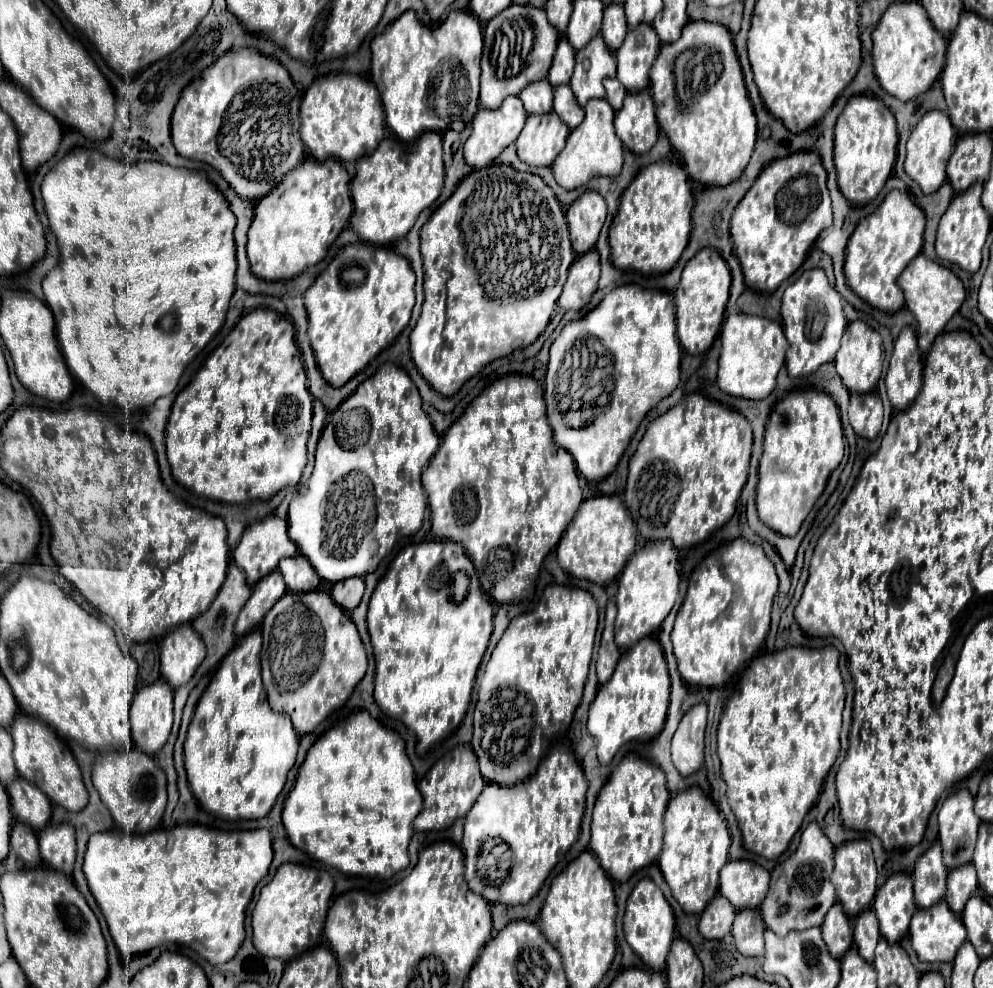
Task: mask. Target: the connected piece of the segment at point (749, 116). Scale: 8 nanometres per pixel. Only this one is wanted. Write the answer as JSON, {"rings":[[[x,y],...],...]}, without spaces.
{"rings":[[[687,22],[677,42],[661,46],[651,68],[651,92],[659,126],[683,156],[693,180],[701,184],[729,184],[741,176],[753,154],[757,118],[731,32],[723,24]]]}

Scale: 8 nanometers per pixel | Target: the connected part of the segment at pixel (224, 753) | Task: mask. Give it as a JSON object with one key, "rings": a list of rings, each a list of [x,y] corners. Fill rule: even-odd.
{"rings":[[[255,628],[239,638],[237,646],[221,660],[217,674],[203,692],[185,740],[185,770],[189,788],[197,802],[211,814],[225,820],[263,818],[283,790],[289,768],[295,764],[299,734],[287,714],[275,714],[267,704],[267,692],[261,682],[261,630]]]}

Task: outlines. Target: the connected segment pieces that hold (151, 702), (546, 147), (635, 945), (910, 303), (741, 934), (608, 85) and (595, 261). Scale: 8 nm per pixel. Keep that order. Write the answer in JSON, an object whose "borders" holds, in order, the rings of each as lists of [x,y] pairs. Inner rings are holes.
{"borders":[[[[161,678],[137,690],[131,708],[134,746],[155,756],[163,748],[173,726],[173,688]]],[[[555,112],[531,114],[515,142],[517,154],[525,164],[551,166],[565,148],[569,132],[567,124]]],[[[649,878],[639,880],[629,894],[627,912],[625,912],[625,938],[629,946],[633,948],[635,954],[641,956],[645,966],[661,968],[667,960],[673,932],[675,932],[675,918],[673,918],[671,906],[667,904],[663,892]]],[[[923,254],[915,256],[905,270],[899,274],[897,284],[901,286],[903,294],[905,294],[905,304],[907,308],[913,312],[913,316],[917,318],[917,338],[919,338],[919,348],[921,352],[929,352],[931,344],[935,342],[935,338],[943,332],[945,324],[949,322],[949,318],[961,308],[963,300],[965,300],[965,288],[961,284],[961,280],[945,266],[939,266],[937,262],[925,258]]],[[[743,908],[737,912],[733,922],[733,938],[737,942],[737,950],[743,956],[763,956],[763,932],[765,922],[761,918],[759,908]]],[[[605,78],[605,80],[603,80],[603,86],[605,86],[605,90],[607,90],[607,102],[609,102],[615,110],[619,110],[619,108],[623,106],[623,98],[625,98],[627,90],[623,88],[623,84],[621,84],[617,78]]],[[[589,250],[583,256],[577,256],[577,260],[569,268],[567,282],[557,300],[559,306],[563,310],[581,310],[597,290],[599,270],[601,268],[597,250]]]]}

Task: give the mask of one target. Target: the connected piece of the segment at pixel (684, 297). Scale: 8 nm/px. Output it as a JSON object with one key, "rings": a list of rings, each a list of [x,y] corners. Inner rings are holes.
{"rings":[[[715,248],[699,250],[685,266],[681,282],[675,290],[675,310],[677,310],[679,342],[689,354],[703,354],[705,350],[709,350],[715,336],[719,334],[729,298],[729,284],[731,272],[727,268],[727,262]]]}

